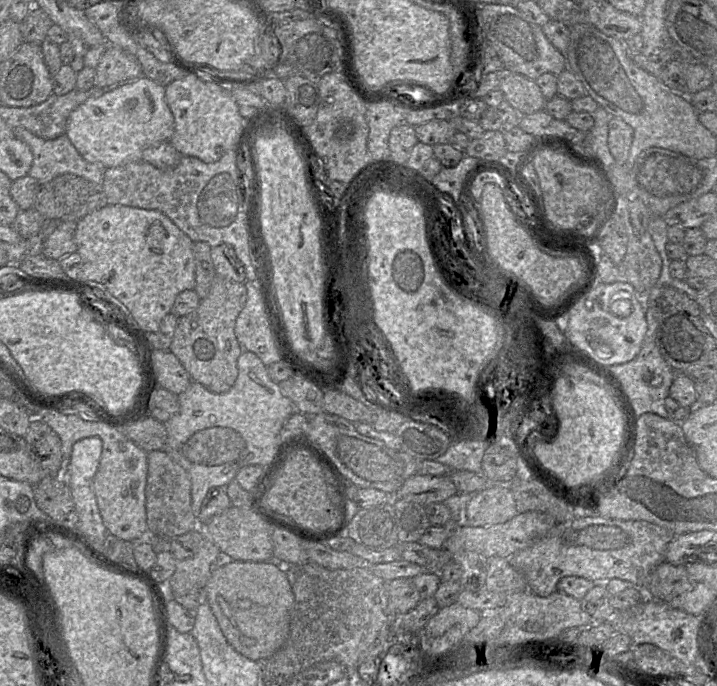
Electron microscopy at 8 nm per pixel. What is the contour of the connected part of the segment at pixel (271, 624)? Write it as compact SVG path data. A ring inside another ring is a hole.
M232 561L216 568L205 587L207 601L228 643L243 656L264 662L286 642L294 594L286 572L270 562Z

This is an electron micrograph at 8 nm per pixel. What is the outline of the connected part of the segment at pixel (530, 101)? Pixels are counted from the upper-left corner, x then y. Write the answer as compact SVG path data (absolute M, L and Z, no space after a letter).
M505 71L500 76L499 89L504 99L521 115L543 110L546 99L535 80L520 73Z

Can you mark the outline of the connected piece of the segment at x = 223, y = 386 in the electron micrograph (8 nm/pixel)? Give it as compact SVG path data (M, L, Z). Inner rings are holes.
M214 276L208 295L199 306L178 318L169 350L181 362L192 381L198 382L213 393L227 392L238 376L240 344L235 335L236 318L246 303L244 283Z

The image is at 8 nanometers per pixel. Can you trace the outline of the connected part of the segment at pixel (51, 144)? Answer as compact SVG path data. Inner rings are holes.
M22 127L13 128L13 132L32 150L33 163L28 176L48 181L62 174L73 174L101 187L107 168L101 163L86 161L67 135L44 139Z

